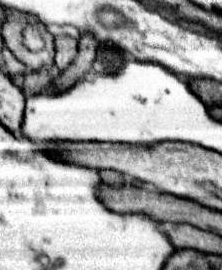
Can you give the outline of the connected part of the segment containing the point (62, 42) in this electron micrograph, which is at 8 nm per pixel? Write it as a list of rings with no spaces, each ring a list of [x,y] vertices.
[[[56,36],[54,42],[56,42],[56,58],[54,58],[54,62],[56,62],[56,68],[60,72],[64,72],[72,64],[72,60],[76,58],[78,40],[74,40],[70,36]]]

